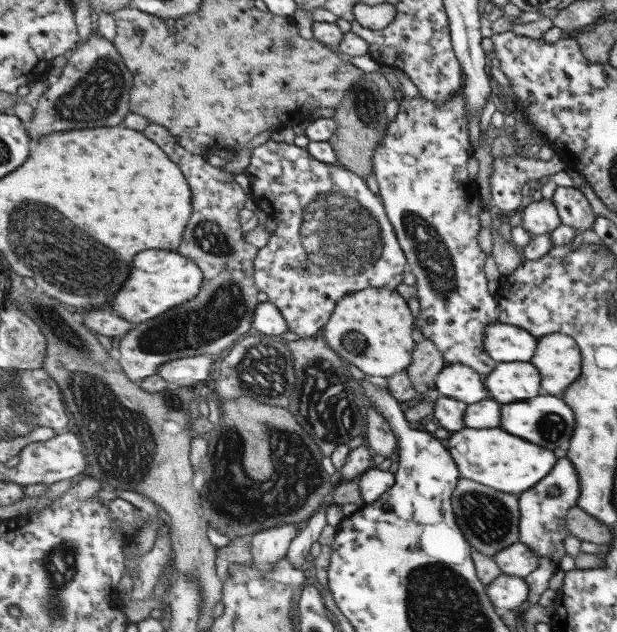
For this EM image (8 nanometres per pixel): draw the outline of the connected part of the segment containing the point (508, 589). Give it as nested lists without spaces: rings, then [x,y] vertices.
[[[502,574],[487,585],[489,598],[497,608],[518,611],[528,602],[529,583],[520,576]]]

